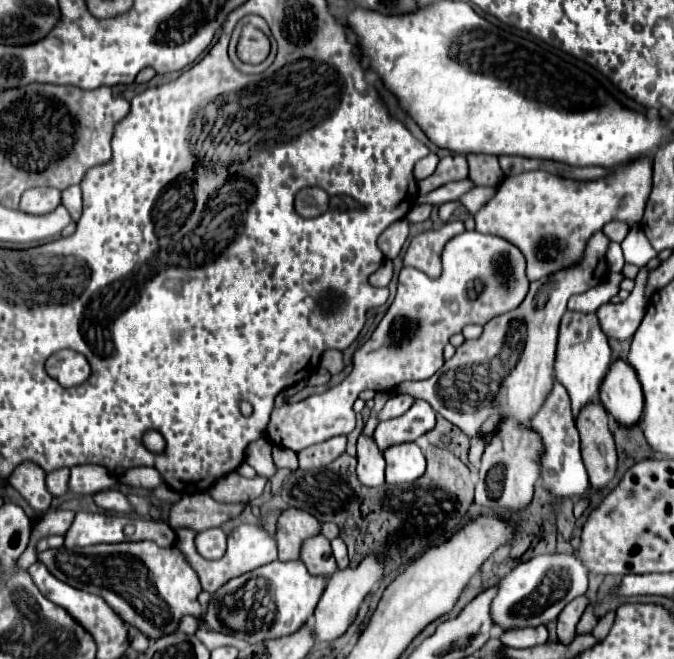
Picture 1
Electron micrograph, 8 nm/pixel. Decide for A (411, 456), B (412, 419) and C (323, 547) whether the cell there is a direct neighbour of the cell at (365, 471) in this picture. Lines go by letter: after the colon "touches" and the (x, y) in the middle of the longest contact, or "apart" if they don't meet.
A: touches (384, 466)
B: touches (376, 444)
C: apart

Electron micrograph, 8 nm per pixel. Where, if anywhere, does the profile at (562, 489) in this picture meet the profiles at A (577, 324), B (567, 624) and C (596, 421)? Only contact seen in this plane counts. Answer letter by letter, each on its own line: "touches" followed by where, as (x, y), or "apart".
A: touches (568, 395)
B: apart
C: touches (580, 451)

